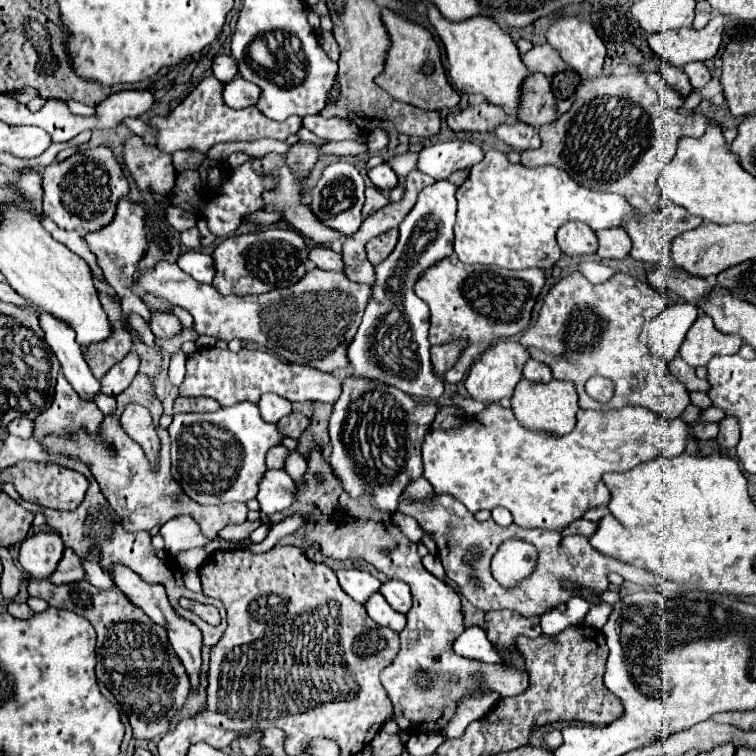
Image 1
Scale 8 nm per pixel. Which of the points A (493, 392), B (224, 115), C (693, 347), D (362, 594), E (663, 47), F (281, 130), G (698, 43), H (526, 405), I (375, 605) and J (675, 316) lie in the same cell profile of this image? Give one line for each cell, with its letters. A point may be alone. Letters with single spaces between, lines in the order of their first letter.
A
B F
C
D
E G
H
I
J

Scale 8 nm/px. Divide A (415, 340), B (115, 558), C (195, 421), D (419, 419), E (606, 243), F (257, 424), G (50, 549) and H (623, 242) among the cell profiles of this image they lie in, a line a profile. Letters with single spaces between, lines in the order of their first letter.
A
B
C F
D
E H
G

